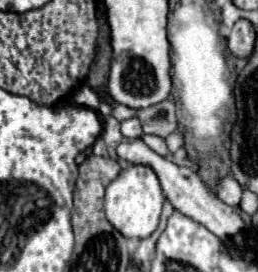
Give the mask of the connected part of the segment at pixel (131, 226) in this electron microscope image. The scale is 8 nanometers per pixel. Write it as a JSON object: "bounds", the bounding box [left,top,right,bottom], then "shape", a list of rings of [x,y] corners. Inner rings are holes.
{"bounds":[105,165,165,237],"shape":[[[129,165],[123,169],[109,185],[105,193],[105,215],[109,223],[121,231],[125,237],[149,237],[157,225],[161,207],[165,203],[165,195],[155,171],[147,165]]]}

